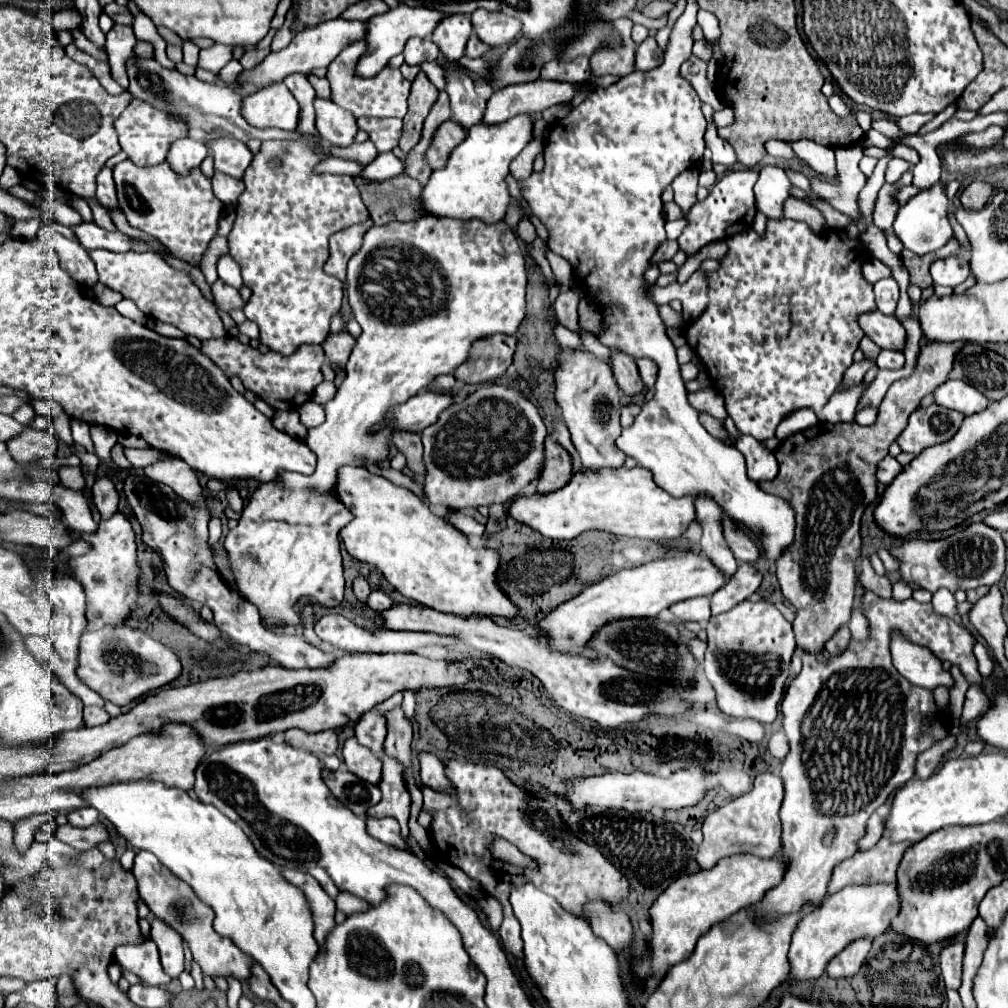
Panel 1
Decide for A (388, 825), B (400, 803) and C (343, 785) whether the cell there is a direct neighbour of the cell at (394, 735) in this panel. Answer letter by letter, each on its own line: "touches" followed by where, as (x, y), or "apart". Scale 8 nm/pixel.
A: apart
B: touches (399, 760)
C: apart

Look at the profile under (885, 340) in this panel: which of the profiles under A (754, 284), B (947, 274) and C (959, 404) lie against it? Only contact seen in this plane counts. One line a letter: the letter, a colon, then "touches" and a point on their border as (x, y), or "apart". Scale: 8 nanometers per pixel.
A: touches (859, 317)
B: apart
C: apart

